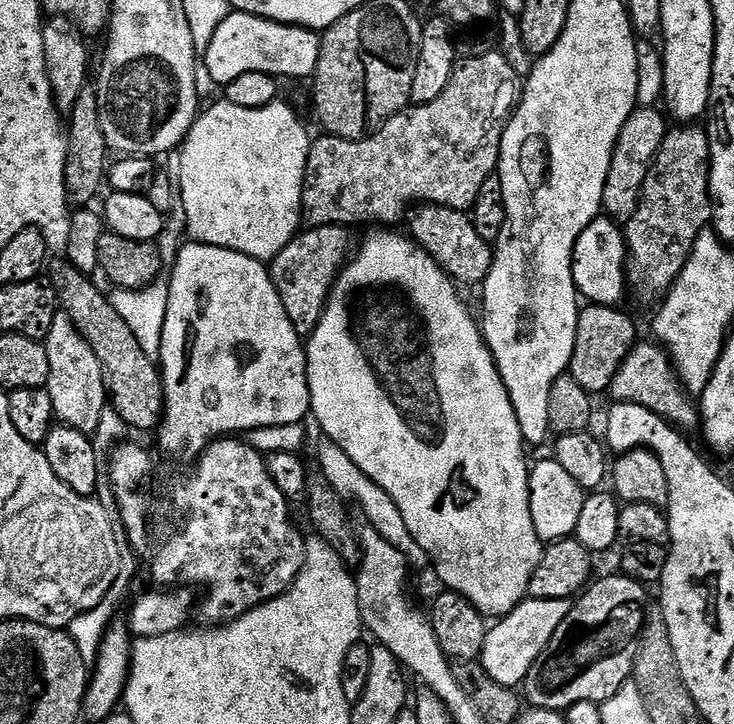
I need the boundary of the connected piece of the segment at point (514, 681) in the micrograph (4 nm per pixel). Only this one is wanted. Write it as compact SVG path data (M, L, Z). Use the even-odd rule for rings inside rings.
M526 598L514 611L501 617L489 629L486 642L483 643L483 654L479 658L481 667L486 670L490 678L502 685L515 688L523 685L530 667L549 644L554 631L558 630L562 619L569 613L571 605L569 599Z

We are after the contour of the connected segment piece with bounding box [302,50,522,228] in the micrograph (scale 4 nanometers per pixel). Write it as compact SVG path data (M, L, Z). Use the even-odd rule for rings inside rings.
M492 50L469 60L461 59L450 78L450 86L442 90L441 96L434 98L434 102L412 104L394 114L373 136L343 140L324 134L321 140L313 139L308 150L308 168L304 172L303 223L313 228L327 224L396 226L415 200L421 200L419 203L424 206L437 204L468 212L478 198L478 190L482 190L482 182L500 167L502 134L521 95L522 77L514 74L510 62L502 58L499 50Z

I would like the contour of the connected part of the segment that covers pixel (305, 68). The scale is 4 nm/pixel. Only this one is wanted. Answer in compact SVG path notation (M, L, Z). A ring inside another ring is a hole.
M231 11L215 30L210 45L202 54L202 66L211 80L226 86L241 74L264 73L277 78L309 79L321 54L317 31L296 25L276 23L258 15Z

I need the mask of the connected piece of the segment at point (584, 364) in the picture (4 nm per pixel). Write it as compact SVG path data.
M588 304L581 307L570 374L574 382L578 382L578 386L582 386L582 390L589 394L607 393L611 389L614 374L628 357L629 350L638 342L635 322L620 310L610 304Z

